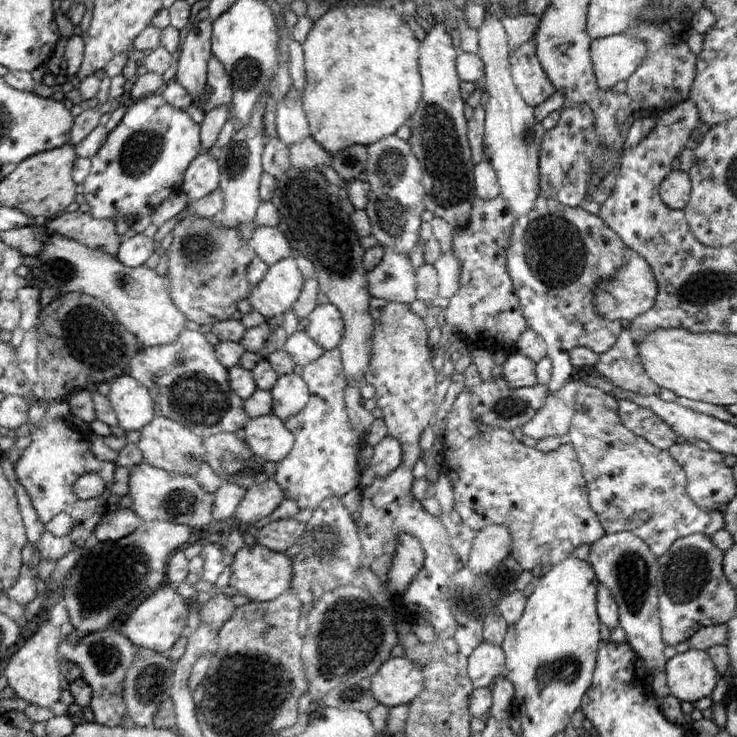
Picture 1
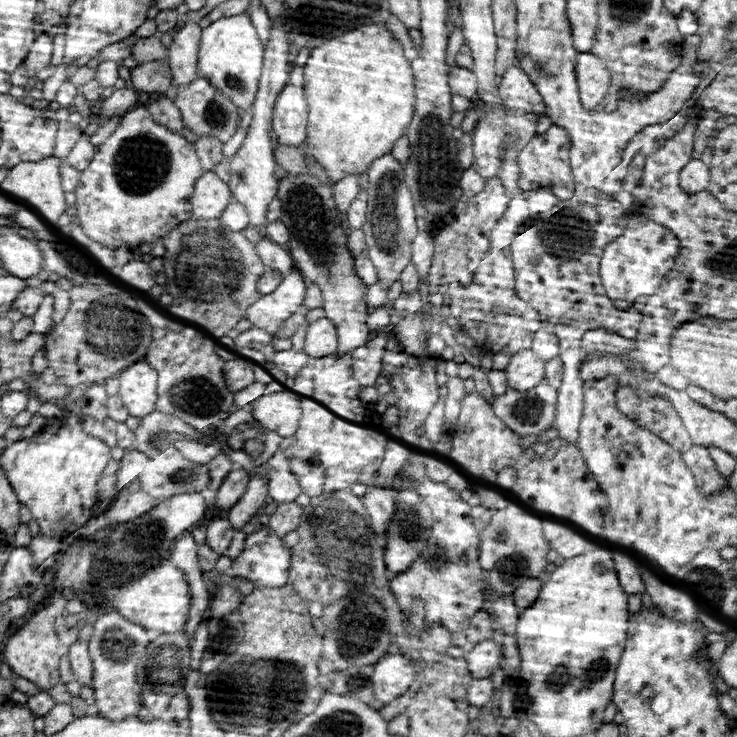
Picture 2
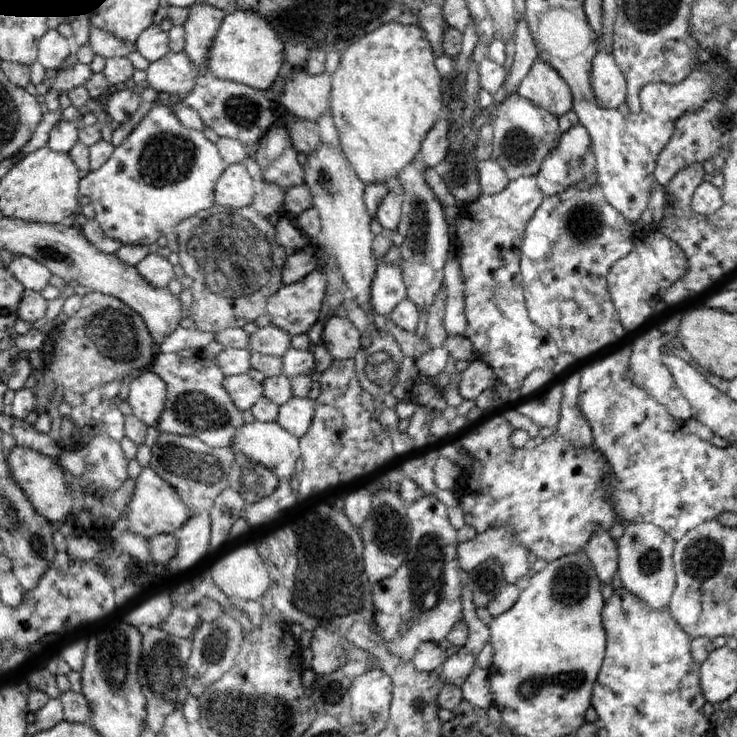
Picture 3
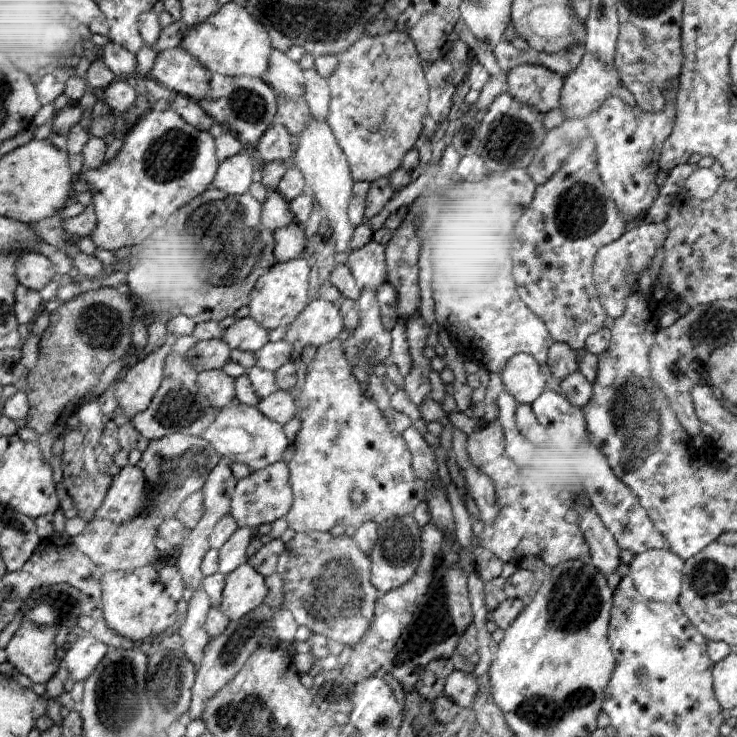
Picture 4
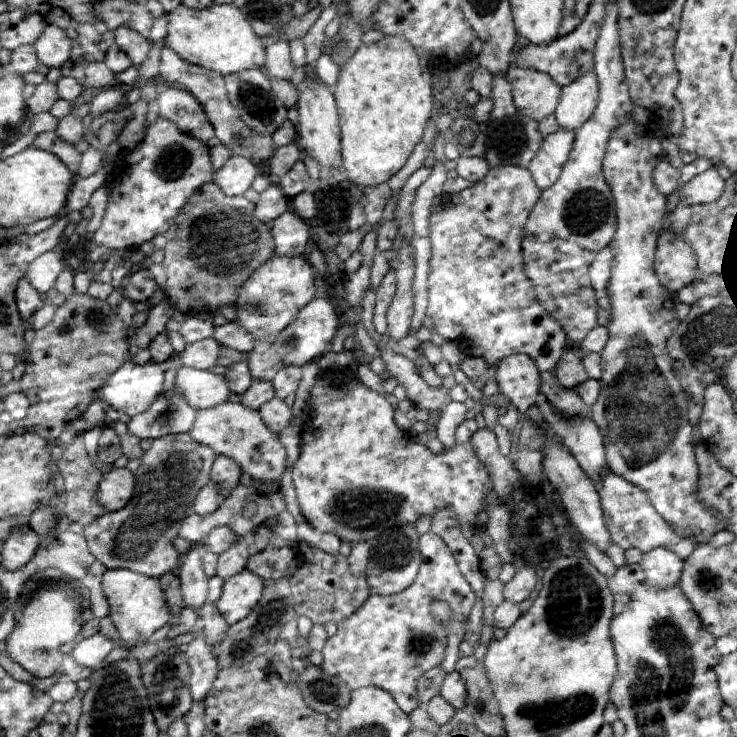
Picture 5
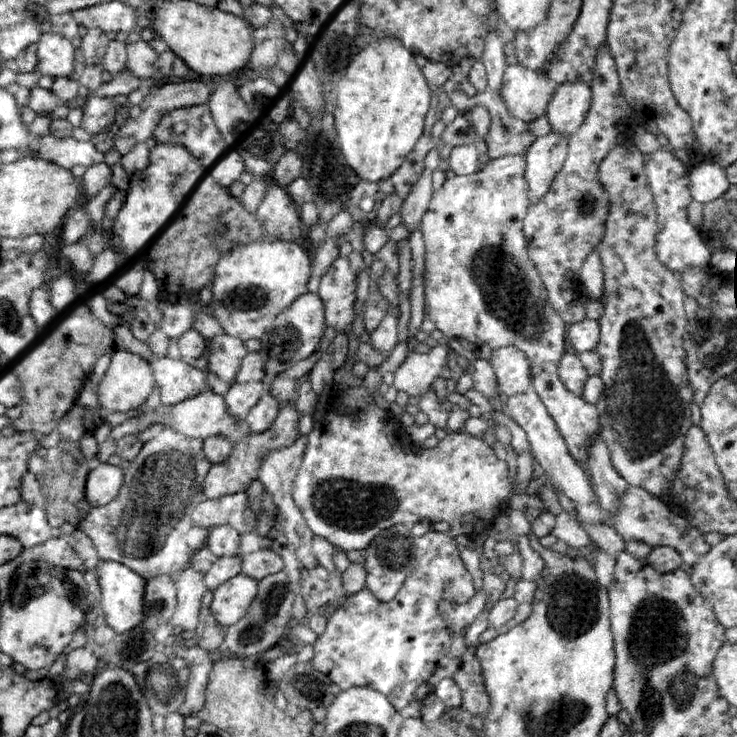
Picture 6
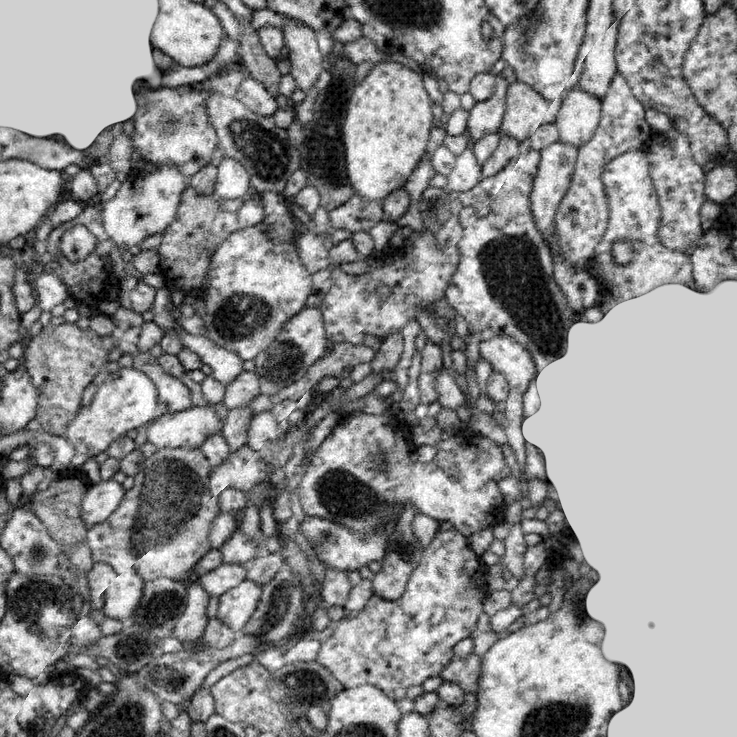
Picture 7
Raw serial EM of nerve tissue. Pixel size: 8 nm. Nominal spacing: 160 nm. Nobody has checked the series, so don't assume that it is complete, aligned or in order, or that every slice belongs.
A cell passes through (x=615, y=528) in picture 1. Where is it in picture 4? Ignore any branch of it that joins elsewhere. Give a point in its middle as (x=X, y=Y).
(x=629, y=419)

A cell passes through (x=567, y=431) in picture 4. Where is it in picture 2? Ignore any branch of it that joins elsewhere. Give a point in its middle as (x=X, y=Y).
(x=529, y=413)

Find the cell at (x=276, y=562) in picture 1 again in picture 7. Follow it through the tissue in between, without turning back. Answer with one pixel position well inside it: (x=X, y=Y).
(x=235, y=608)

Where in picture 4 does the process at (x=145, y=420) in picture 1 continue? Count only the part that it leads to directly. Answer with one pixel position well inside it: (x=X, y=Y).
(x=134, y=395)

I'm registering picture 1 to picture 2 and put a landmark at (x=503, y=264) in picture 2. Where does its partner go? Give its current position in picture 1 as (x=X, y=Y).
(x=500, y=278)

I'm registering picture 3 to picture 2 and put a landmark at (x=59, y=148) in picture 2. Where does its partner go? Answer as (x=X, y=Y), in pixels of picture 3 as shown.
(x=72, y=138)

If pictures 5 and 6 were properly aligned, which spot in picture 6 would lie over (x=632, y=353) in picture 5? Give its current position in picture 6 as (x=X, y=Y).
(x=629, y=350)

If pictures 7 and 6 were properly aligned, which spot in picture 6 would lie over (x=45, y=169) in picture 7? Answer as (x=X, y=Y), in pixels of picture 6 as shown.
(x=56, y=169)

